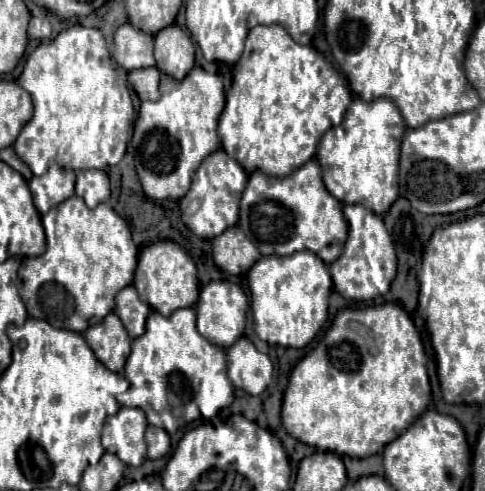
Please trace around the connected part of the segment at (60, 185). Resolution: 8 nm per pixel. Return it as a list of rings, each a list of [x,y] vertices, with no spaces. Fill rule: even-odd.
[[[52,164],[52,168],[40,178],[48,198],[50,198],[50,206],[58,206],[60,202],[64,202],[66,198],[74,196],[74,182],[76,176],[70,168],[60,168],[56,164]]]

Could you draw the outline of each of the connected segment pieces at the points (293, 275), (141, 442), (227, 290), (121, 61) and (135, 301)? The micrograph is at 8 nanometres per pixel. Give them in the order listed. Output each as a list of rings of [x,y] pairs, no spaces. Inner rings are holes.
[[[310,250],[292,256],[264,256],[248,272],[254,330],[272,346],[304,348],[328,318],[332,278],[328,266]]]
[[[122,406],[114,416],[106,418],[104,428],[102,428],[102,446],[116,454],[124,464],[128,466],[140,466],[146,458],[146,440],[144,440],[144,432],[146,432],[146,414],[140,408],[126,408]]]
[[[212,280],[206,286],[202,286],[196,314],[198,314],[198,332],[212,344],[228,348],[232,346],[242,334],[246,326],[246,310],[248,310],[248,298],[242,292],[238,284],[226,282],[226,280]]]
[[[128,22],[122,24],[114,34],[114,60],[124,70],[148,68],[154,66],[152,56],[152,42],[154,38]]]
[[[126,286],[118,292],[114,312],[120,316],[122,324],[126,326],[126,330],[132,338],[144,334],[144,324],[146,324],[150,306],[138,298],[134,286]]]

